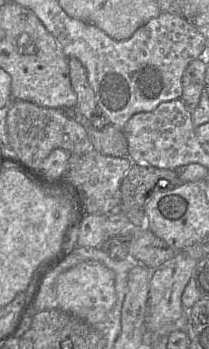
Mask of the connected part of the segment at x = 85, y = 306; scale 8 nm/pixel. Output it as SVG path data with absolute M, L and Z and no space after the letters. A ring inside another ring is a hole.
M98 262L81 263L60 274L56 282L56 294L58 309L95 326L105 318L116 302L114 272Z

